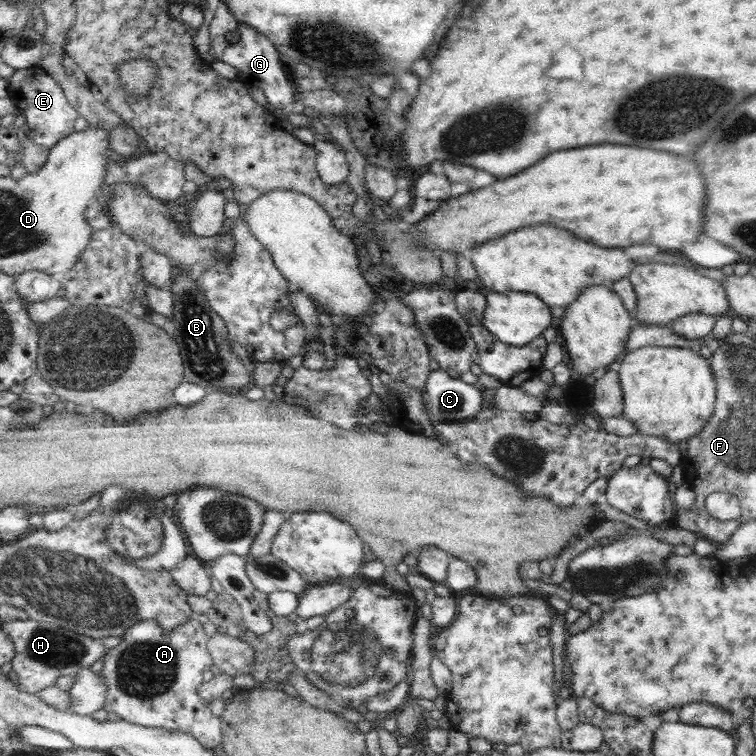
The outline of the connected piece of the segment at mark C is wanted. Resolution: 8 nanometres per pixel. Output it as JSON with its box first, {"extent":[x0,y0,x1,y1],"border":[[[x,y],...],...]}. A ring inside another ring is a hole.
{"extent":[427,369,483,423],"border":[[[437,369],[427,381],[428,409],[441,423],[472,419],[483,408],[483,389]]]}

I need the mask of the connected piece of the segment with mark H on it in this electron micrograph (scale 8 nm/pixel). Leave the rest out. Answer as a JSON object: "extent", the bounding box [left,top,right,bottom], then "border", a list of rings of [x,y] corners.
{"extent":[1,619,107,695],"border":[[[35,619],[5,621],[1,629],[15,642],[15,658],[11,664],[21,688],[38,695],[41,690],[57,685],[62,676],[76,675],[79,670],[91,666],[107,654],[105,646],[91,635],[79,634],[62,626]]]}

